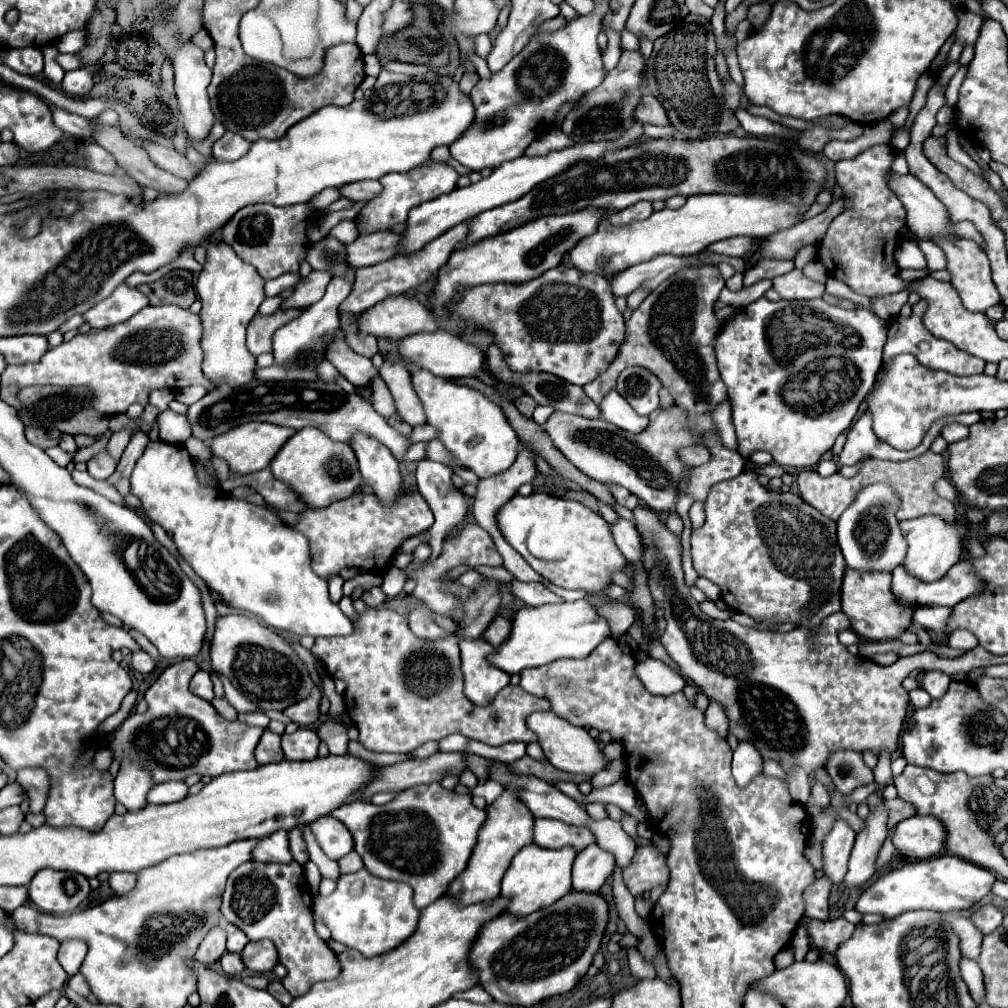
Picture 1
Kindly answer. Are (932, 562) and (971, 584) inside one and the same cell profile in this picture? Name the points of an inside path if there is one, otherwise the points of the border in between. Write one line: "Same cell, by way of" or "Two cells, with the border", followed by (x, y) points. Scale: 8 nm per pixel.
Two cells, with the border (901, 565), (907, 568), (907, 571), (912, 576), (923, 581), (933, 582), (940, 580), (954, 564), (957, 564), (965, 557)

